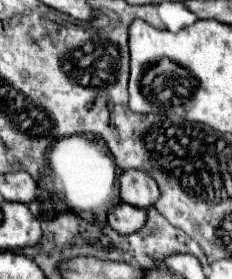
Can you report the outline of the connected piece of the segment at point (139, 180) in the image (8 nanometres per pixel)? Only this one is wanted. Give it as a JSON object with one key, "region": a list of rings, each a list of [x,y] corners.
{"region":[[[124,170],[118,178],[120,182],[120,198],[126,204],[132,204],[136,208],[150,208],[156,198],[160,196],[156,180],[140,170]]]}

